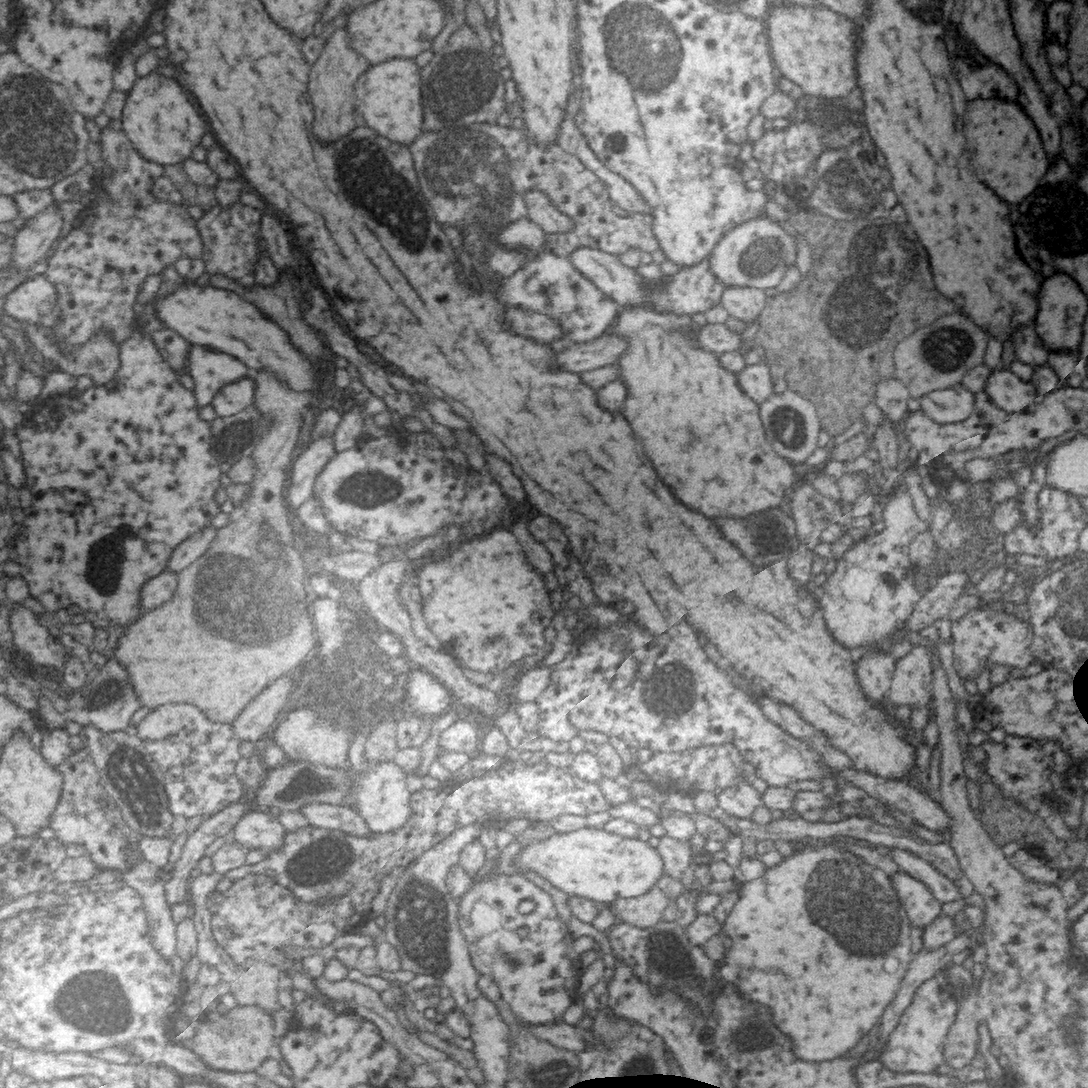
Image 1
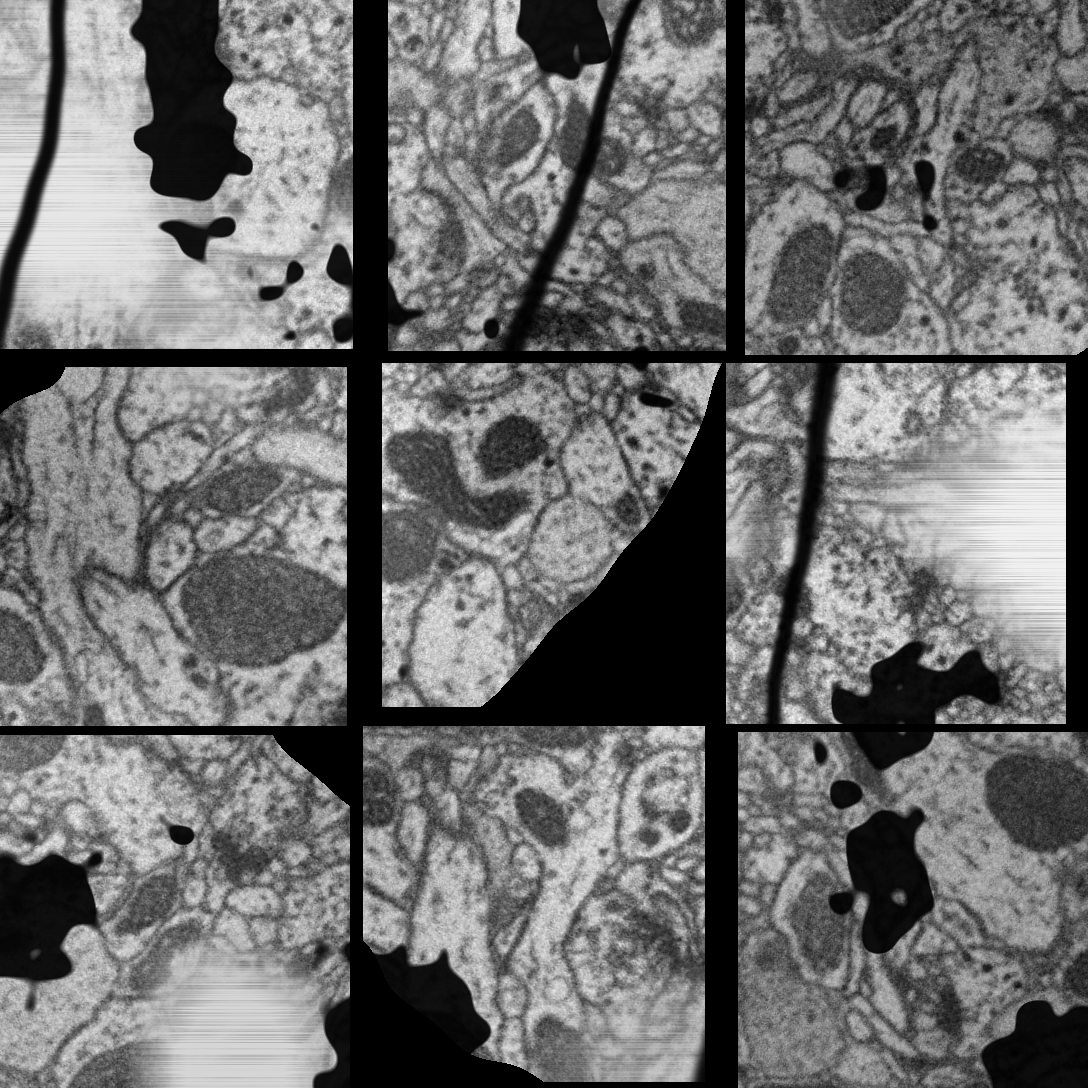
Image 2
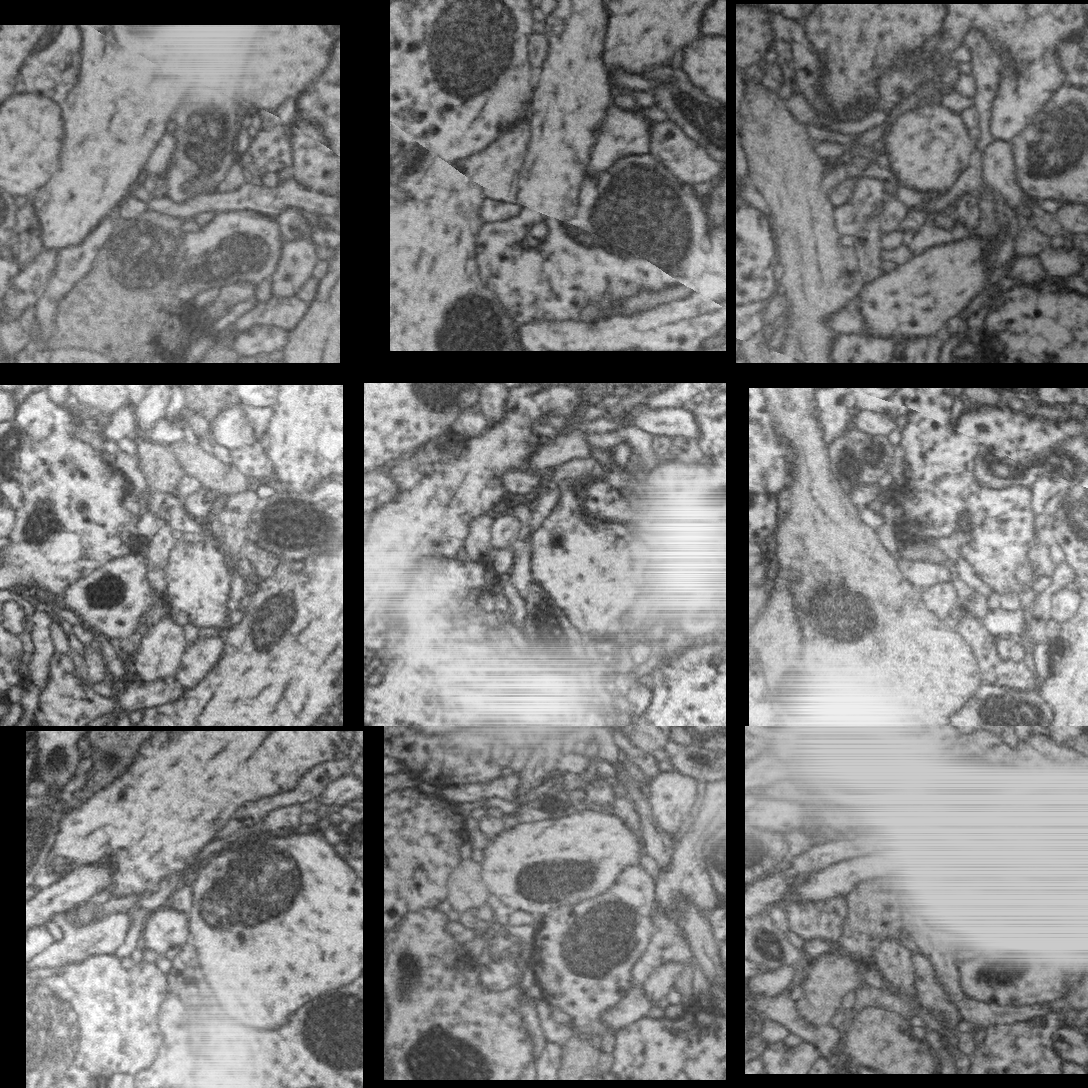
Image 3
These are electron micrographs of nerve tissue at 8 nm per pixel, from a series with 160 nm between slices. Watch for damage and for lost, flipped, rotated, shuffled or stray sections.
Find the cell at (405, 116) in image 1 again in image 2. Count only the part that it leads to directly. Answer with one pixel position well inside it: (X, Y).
(169, 458)

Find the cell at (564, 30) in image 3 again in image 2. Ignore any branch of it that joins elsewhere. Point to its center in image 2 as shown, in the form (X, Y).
(177, 679)

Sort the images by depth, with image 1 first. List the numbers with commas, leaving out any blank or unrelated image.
1, 3, 2

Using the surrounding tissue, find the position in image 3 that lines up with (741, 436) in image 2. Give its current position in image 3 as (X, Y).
(491, 443)

